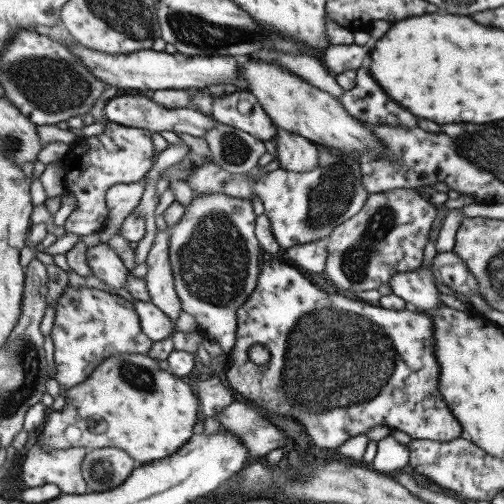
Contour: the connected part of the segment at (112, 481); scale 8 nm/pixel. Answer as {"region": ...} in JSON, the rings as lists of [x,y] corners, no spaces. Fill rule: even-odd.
{"region":[[[120,447],[90,449],[84,460],[83,471],[90,491],[106,492],[128,481],[140,463]]]}

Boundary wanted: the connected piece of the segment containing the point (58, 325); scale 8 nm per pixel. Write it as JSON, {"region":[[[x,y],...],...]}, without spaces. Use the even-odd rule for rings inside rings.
{"region":[[[95,287],[67,288],[57,303],[52,337],[56,349],[56,379],[67,391],[86,382],[106,358],[128,352],[151,354],[156,344],[143,329],[135,303]]]}

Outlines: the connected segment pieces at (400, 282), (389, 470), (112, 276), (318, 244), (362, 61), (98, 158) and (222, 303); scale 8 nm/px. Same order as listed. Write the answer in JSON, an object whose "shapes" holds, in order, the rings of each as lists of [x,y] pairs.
{"shapes":[[[[430,264],[412,272],[394,274],[389,280],[392,292],[416,310],[436,310],[443,302]]],[[[392,435],[377,442],[377,453],[370,468],[387,475],[394,474],[409,463],[409,446],[399,443]]],[[[100,242],[99,245],[88,248],[88,260],[94,275],[112,288],[126,288],[130,268],[124,259],[109,243]]],[[[327,239],[296,245],[287,250],[290,262],[294,262],[298,268],[325,274],[326,261],[328,260]]],[[[328,46],[324,52],[325,68],[331,76],[338,76],[341,73],[368,66],[370,60],[370,50],[372,46]]],[[[107,122],[102,135],[78,139],[63,160],[67,168],[67,192],[77,201],[76,208],[64,223],[66,232],[88,236],[107,227],[112,215],[107,200],[108,191],[117,184],[136,184],[142,178],[147,178],[147,174],[154,168],[156,144],[152,136],[152,130]]],[[[195,194],[194,203],[187,208],[186,214],[176,224],[172,230],[172,266],[175,269],[176,286],[180,298],[183,300],[185,311],[192,314],[199,323],[199,330],[210,340],[216,340],[221,345],[223,351],[231,353],[235,351],[239,341],[239,311],[244,304],[251,299],[252,294],[258,288],[258,280],[260,280],[260,256],[262,256],[261,240],[258,240],[257,235],[258,214],[254,210],[254,202],[252,200],[243,200],[242,198],[235,198],[227,195],[198,195]]]]}

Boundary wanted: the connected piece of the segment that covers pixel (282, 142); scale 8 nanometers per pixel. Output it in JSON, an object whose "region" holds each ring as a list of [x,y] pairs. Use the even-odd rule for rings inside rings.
{"region":[[[279,128],[277,145],[282,169],[306,172],[318,167],[321,148],[304,136]]]}

